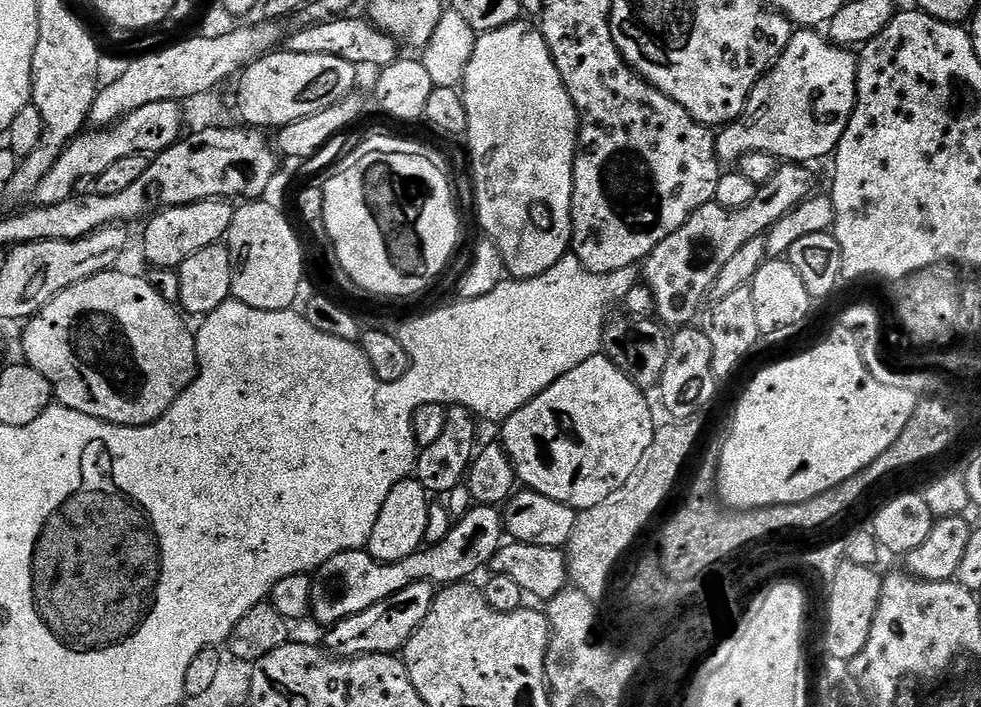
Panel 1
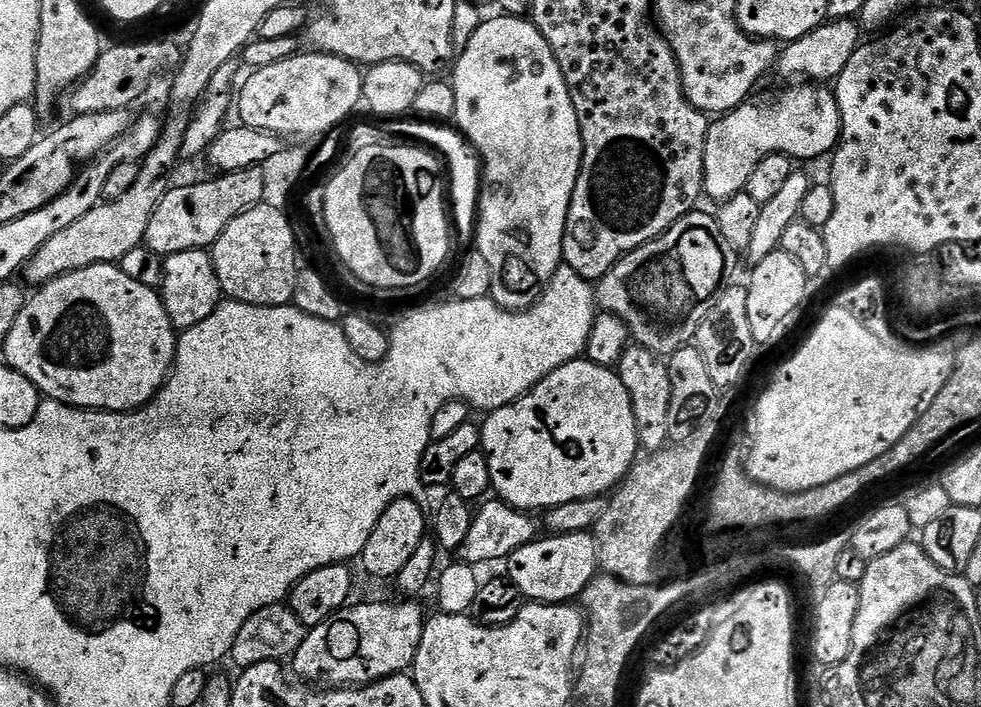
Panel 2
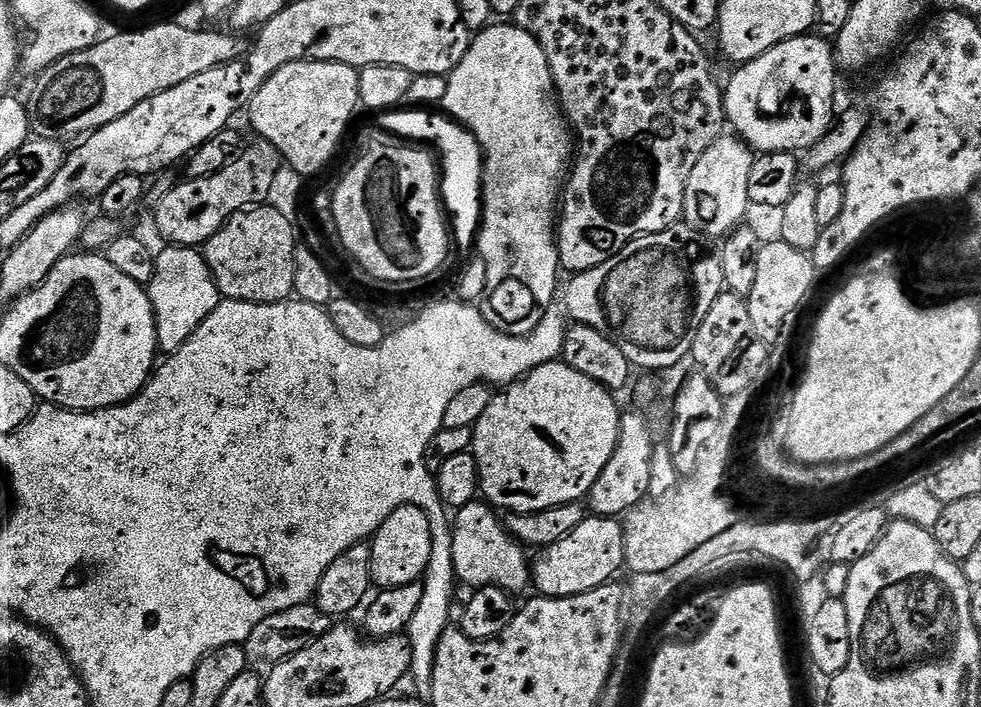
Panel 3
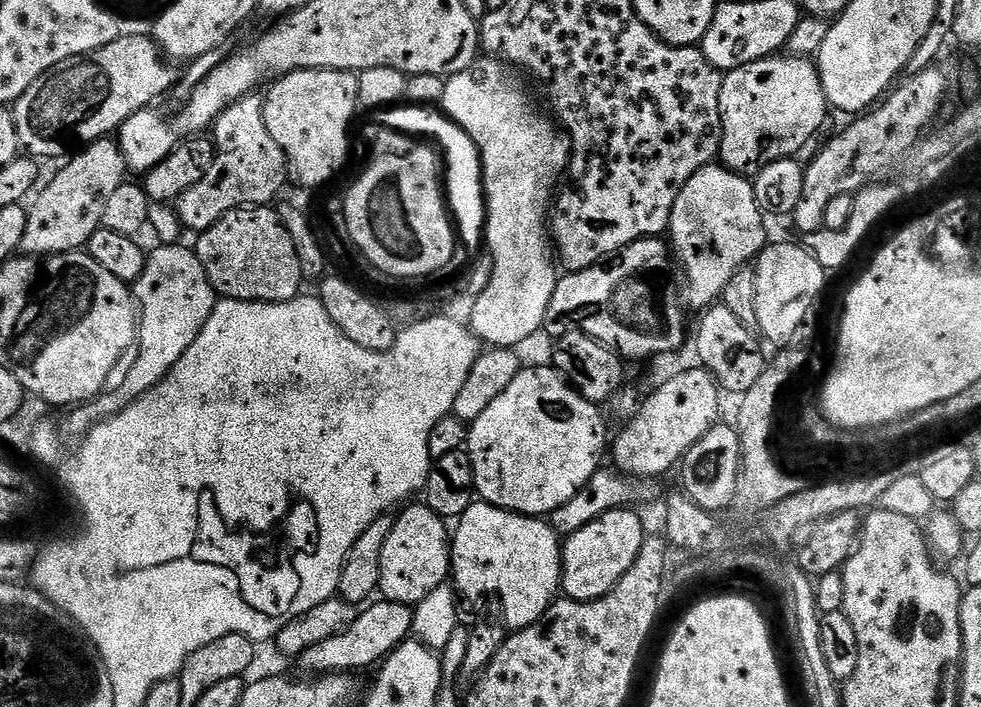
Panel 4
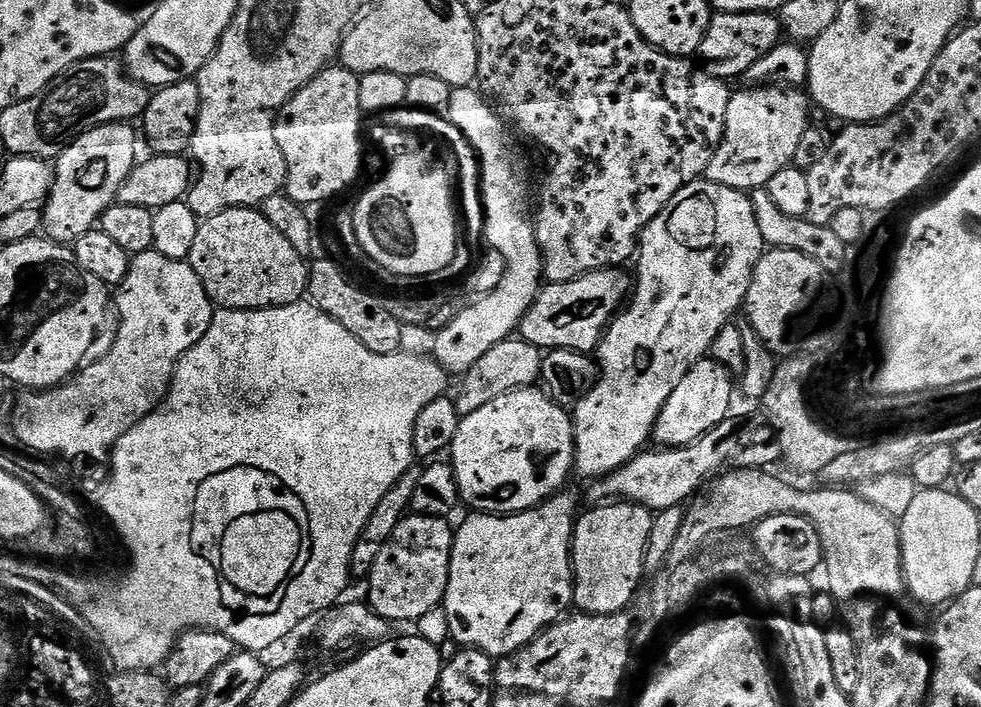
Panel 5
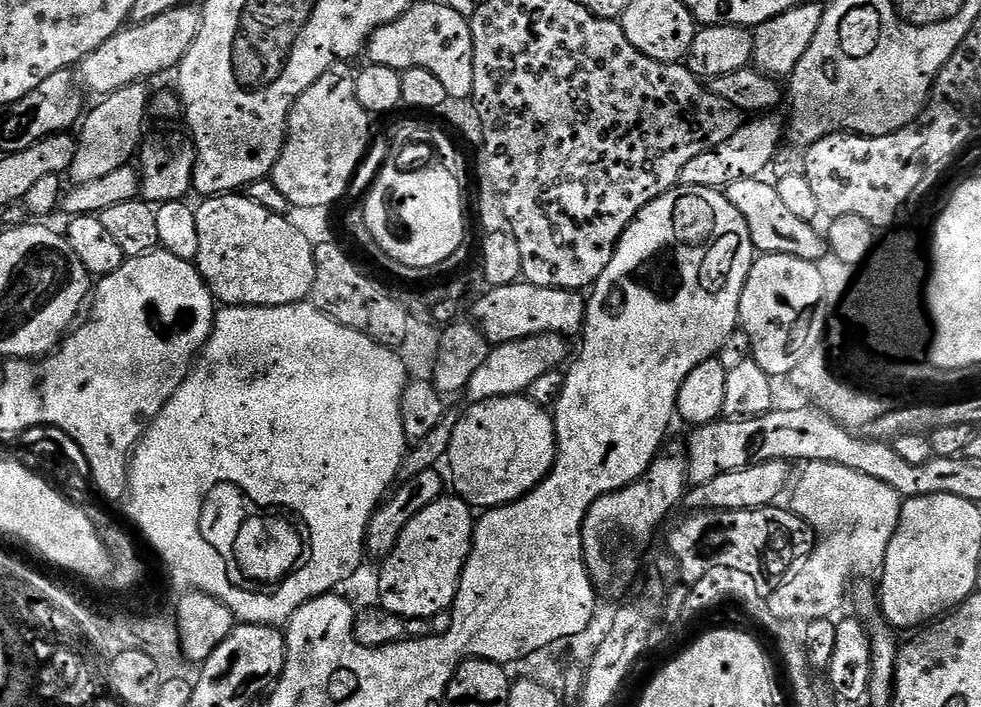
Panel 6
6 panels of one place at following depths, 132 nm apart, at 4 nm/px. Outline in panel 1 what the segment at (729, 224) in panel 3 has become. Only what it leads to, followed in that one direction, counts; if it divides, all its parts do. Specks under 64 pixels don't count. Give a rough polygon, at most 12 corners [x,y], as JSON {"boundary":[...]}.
{"boundary":[[793,31],[723,125],[716,159],[831,157],[857,57]]}

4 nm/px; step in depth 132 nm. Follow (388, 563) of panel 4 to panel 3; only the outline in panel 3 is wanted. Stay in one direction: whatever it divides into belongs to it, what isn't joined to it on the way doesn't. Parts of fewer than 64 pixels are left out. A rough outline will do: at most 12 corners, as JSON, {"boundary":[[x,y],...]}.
{"boundary":[[402,506],[371,537],[377,589],[415,584],[434,560],[428,515]]}

